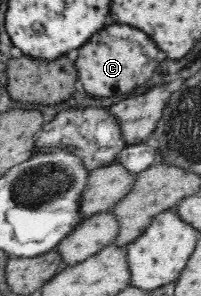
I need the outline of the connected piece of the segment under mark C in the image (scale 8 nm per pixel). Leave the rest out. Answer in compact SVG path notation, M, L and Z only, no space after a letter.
M115 23L101 29L97 35L93 35L93 39L89 39L89 43L85 43L85 47L81 47L75 65L79 81L89 95L113 97L143 85L157 69L157 53L157 47L153 47L153 41L143 31Z

